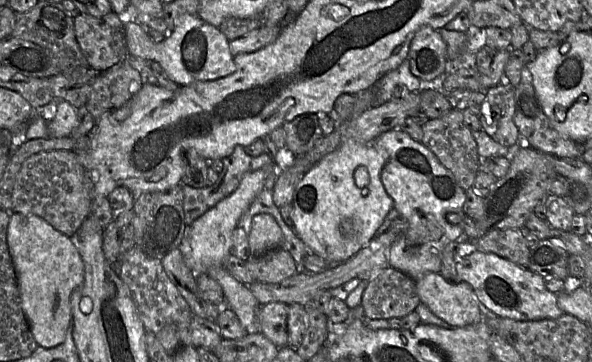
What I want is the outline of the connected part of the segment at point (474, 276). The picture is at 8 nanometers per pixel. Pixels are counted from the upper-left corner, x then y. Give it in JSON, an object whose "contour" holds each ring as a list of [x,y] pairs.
{"contour":[[[472,251],[459,262],[458,276],[470,284],[482,305],[499,317],[530,321],[555,319],[564,313],[557,304],[557,294],[547,290],[542,276],[496,254]]]}

